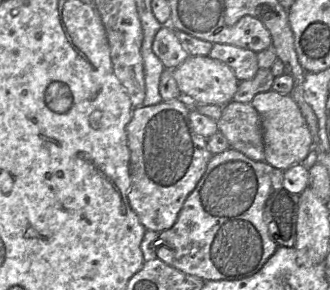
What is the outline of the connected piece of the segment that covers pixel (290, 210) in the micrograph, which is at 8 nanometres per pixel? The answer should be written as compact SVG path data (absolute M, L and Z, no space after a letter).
M285 189L274 190L269 196L265 211L270 238L280 247L292 248L296 243L299 194Z

